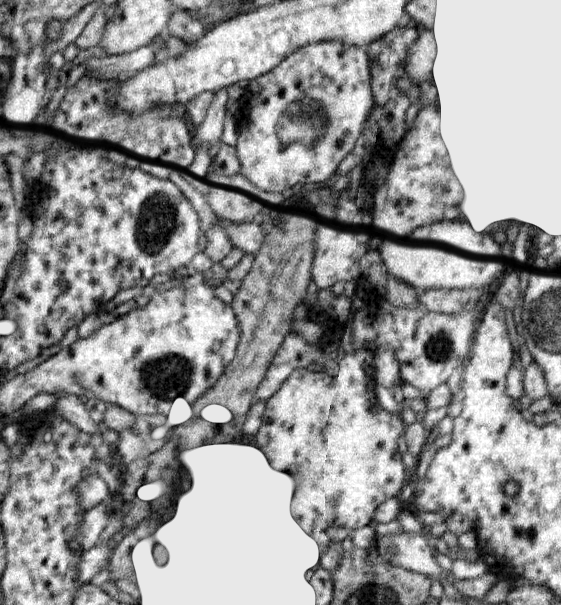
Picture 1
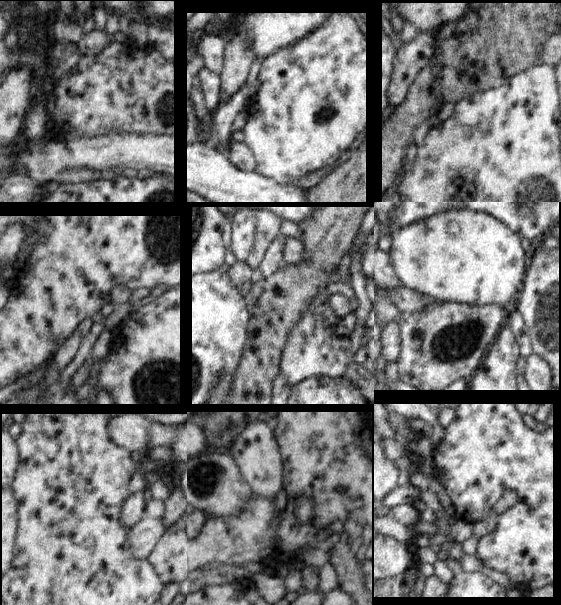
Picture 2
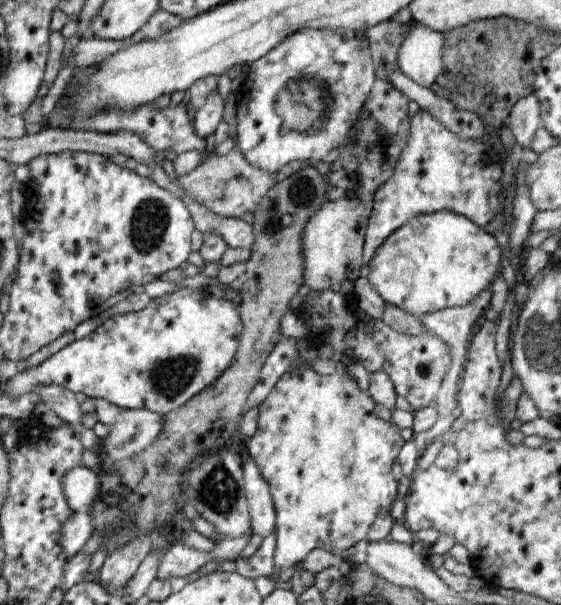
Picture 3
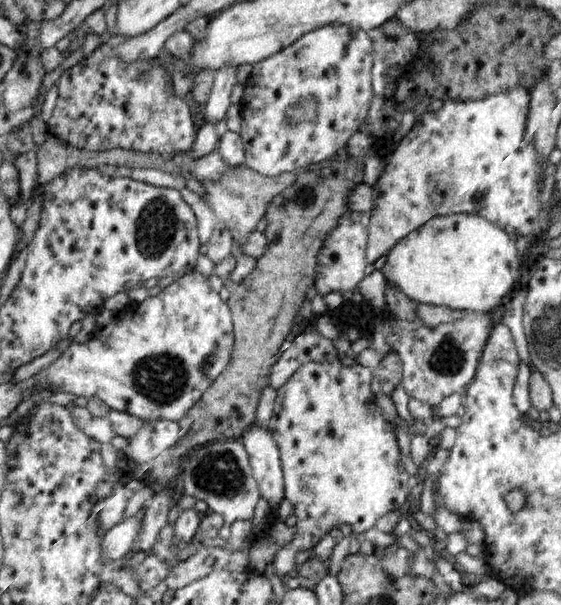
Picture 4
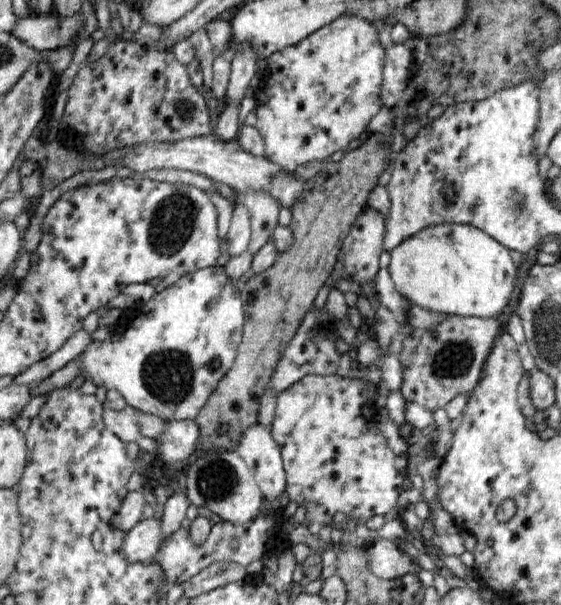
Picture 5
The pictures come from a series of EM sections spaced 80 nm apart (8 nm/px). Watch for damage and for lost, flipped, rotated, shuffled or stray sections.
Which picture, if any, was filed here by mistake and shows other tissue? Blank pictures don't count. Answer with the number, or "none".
none

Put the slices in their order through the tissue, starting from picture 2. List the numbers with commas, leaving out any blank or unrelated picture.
2, 5, 4, 1, 3

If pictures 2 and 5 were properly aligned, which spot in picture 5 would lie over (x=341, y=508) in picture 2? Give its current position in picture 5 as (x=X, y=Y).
(x=344, y=497)

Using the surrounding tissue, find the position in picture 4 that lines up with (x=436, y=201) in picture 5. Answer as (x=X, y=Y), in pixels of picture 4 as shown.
(x=434, y=204)

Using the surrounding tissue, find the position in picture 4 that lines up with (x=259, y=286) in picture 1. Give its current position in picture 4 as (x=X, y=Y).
(x=254, y=290)

